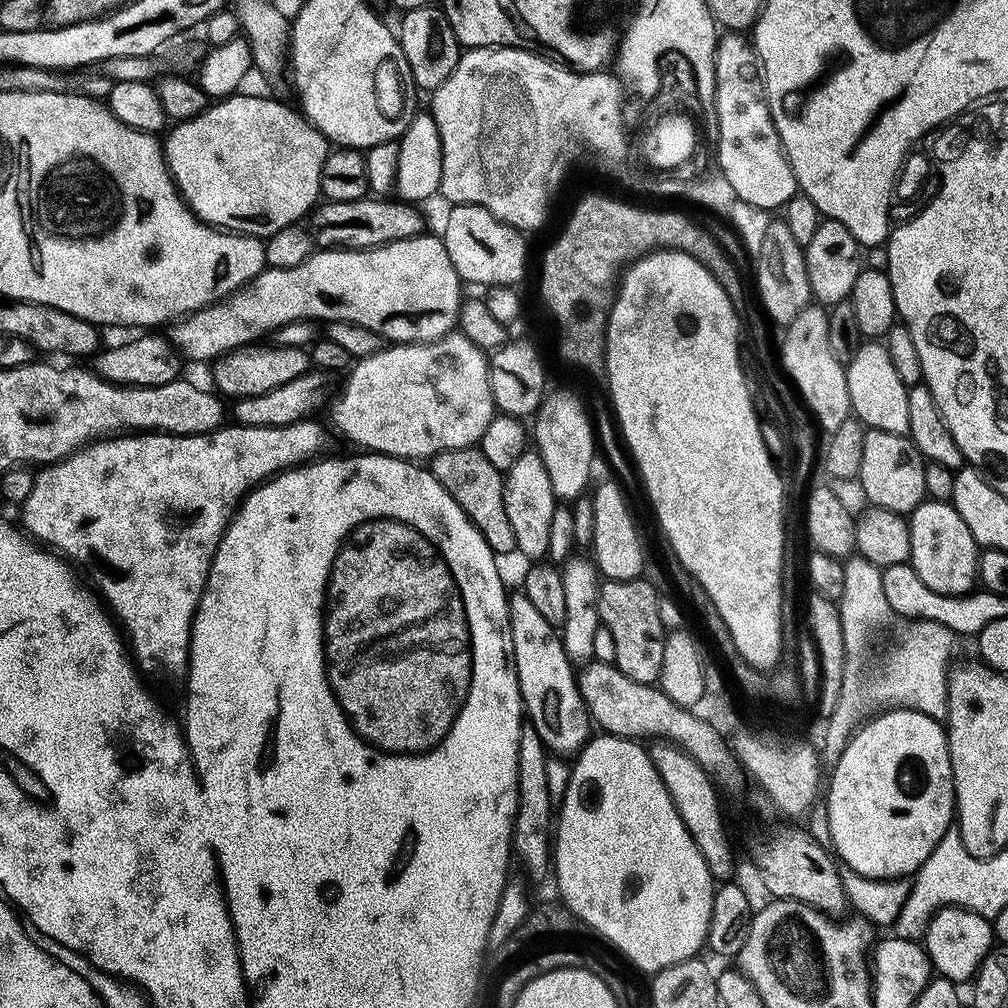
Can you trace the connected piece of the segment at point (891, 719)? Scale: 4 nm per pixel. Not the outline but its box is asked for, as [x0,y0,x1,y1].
[826,708,956,880]

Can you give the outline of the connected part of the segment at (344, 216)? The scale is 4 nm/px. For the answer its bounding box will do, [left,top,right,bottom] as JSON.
[310,198,425,252]

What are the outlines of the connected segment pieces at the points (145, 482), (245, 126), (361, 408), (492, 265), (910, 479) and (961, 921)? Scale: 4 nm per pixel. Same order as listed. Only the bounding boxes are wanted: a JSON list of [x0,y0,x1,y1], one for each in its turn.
[[22,418,329,680],[162,92,330,238],[330,330,498,462],[441,204,526,288],[860,428,926,514],[922,908,994,986]]

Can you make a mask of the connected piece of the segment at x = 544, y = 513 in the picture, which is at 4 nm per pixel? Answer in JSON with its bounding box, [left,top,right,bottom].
[504,451,558,562]

